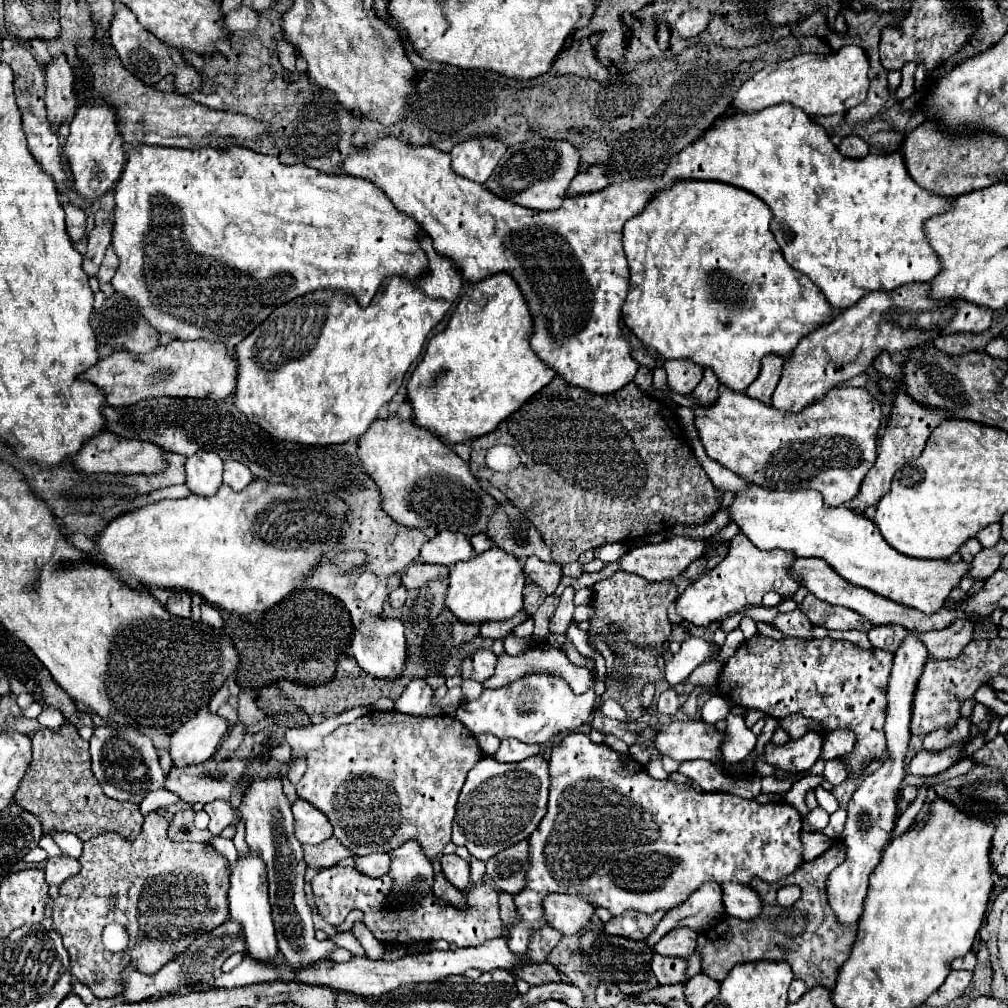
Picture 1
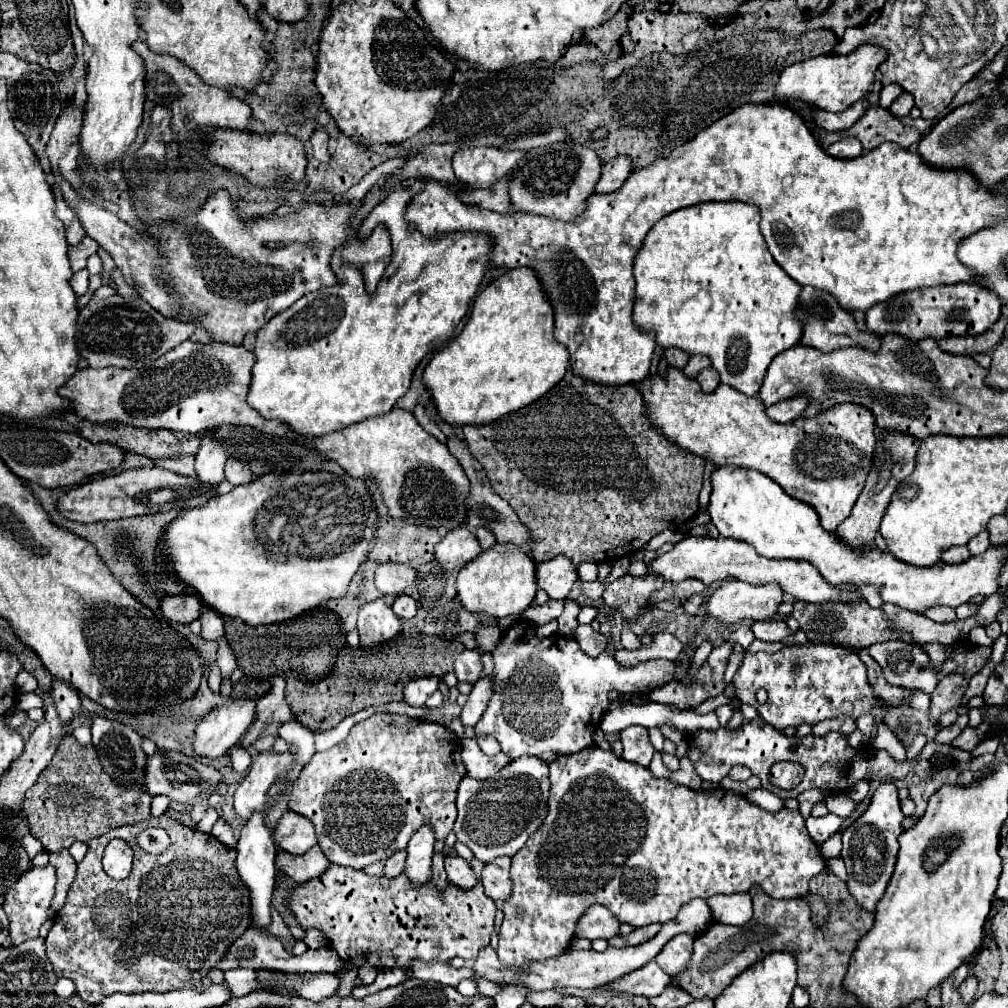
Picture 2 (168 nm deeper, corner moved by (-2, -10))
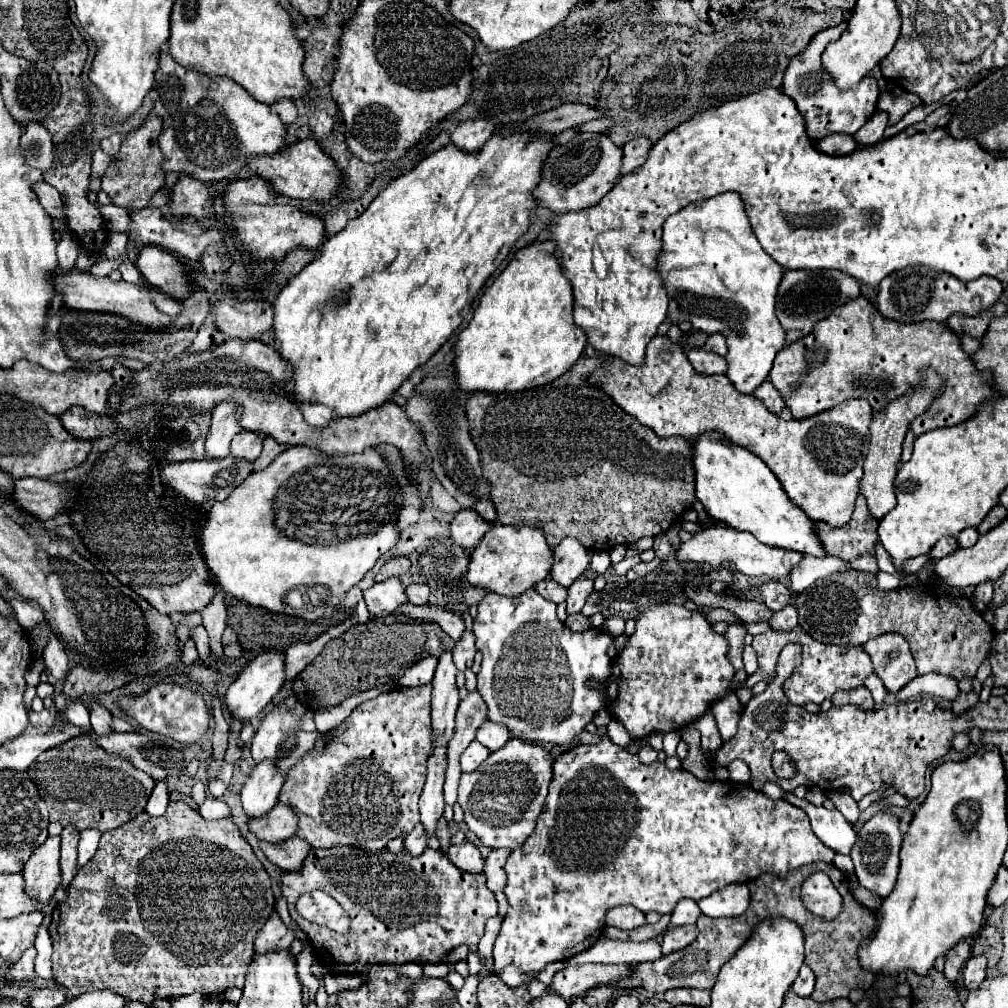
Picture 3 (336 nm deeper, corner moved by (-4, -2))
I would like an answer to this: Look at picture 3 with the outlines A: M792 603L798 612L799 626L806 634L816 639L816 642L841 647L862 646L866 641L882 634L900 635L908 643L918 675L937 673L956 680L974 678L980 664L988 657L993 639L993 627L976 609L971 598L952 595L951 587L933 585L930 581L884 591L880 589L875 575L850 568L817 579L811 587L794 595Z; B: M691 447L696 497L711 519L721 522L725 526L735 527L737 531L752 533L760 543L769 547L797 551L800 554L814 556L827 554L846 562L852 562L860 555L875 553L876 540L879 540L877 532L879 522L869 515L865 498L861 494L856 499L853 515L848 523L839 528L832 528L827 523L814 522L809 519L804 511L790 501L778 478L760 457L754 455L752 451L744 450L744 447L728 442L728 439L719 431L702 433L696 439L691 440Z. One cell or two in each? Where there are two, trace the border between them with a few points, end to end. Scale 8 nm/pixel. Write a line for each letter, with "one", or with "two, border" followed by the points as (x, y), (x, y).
A: one
B: two, border (815, 522), (816, 537), (827, 553)

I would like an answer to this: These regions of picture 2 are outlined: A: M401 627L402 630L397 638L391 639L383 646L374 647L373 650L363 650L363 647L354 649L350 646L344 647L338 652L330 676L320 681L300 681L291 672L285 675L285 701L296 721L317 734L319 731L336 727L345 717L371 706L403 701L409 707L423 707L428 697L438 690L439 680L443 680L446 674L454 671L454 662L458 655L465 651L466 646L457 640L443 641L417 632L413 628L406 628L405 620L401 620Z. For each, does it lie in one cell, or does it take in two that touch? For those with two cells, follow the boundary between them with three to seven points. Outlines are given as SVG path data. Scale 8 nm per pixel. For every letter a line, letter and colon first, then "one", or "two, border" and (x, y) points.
A: two, border (439, 679), (434, 676), (422, 676), (412, 679), (402, 690), (403, 700)

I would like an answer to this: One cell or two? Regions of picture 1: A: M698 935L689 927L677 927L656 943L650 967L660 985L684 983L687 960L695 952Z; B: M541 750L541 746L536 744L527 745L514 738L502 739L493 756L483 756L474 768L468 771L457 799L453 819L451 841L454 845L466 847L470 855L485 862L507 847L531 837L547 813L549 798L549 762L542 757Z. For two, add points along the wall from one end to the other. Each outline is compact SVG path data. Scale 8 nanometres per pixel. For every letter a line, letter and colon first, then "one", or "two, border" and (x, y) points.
A: two, border (655, 952), (666, 956), (679, 956), (687, 959)
B: two, border (540, 754), (532, 754), (516, 762), (499, 762), (493, 756)

